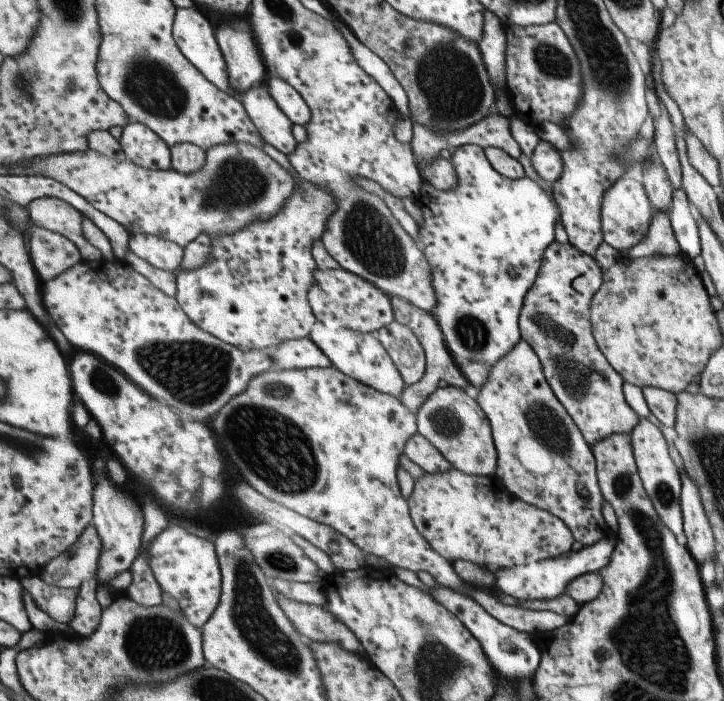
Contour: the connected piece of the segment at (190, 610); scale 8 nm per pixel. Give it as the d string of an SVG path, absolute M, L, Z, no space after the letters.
M170 524L153 540L150 563L162 590L177 600L189 622L197 628L204 627L222 598L223 575L215 540L199 538L181 526Z

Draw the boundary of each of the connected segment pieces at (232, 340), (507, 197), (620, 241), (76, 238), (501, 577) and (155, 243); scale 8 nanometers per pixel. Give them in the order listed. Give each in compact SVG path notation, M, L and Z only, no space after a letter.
M303 179L301 186L296 186L296 191L285 204L281 214L271 220L257 220L235 234L210 238L211 250L207 264L177 272L177 300L181 308L195 324L222 341L245 351L253 348L276 348L286 340L310 337L318 321L309 302L309 292L312 291L319 270L313 244L317 240L323 240L325 232L328 231L329 220L337 214L337 208L341 208L340 202L333 188L311 184Z
M465 143L452 148L451 162L459 180L457 188L441 190L426 177L422 178L421 190L414 197L423 216L418 240L431 264L433 288L439 301L431 314L439 322L455 359L459 362L479 360L491 369L523 339L520 320L525 297L540 275L545 253L555 242L561 212L555 196L535 180L510 179L497 172L481 146Z
M617 178L616 182L605 191L601 212L604 242L613 250L619 251L629 250L641 236L645 236L653 208L641 183L632 178Z
M37 198L28 206L31 218L37 226L54 230L69 237L80 248L83 261L95 262L104 258L104 253L91 244L84 233L84 213L68 201L59 198Z
M609 532L603 539L593 544L593 546L583 546L581 550L569 551L563 556L543 560L532 564L519 564L513 568L503 568L495 573L497 579L497 589L518 601L525 600L553 600L561 594L567 593L567 584L575 580L578 576L600 572L607 566L616 543L615 535Z
M130 235L130 250L157 268L175 272L183 262L183 247L165 237Z

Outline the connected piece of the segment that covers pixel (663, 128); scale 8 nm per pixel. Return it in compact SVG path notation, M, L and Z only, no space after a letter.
M657 99L657 104L659 104L660 113L652 122L653 144L655 144L657 158L659 158L663 170L669 178L672 190L675 190L681 184L681 168L675 150L675 127L671 122L671 114L669 114L663 102Z

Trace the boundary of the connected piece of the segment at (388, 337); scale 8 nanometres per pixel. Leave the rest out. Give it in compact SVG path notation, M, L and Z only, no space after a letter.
M395 320L389 326L378 330L376 335L388 349L407 386L424 379L428 370L428 358L420 337L409 325Z

